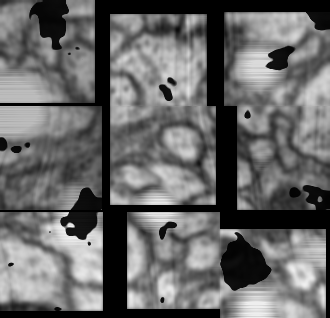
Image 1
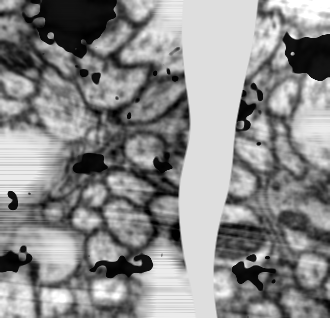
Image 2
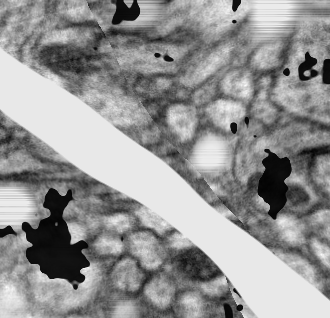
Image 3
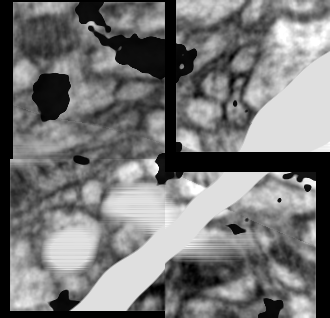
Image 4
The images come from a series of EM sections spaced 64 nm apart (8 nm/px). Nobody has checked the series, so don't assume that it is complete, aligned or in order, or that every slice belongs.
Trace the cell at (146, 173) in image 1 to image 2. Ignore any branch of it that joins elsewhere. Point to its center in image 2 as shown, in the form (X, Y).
(98, 193)

